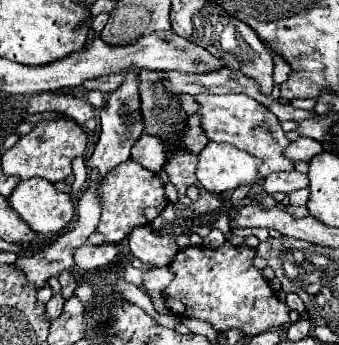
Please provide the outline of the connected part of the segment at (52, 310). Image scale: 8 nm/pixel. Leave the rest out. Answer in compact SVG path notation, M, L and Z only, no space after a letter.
M53 294L53 298L47 302L47 306L45 306L45 316L49 318L49 322L55 320L55 318L61 314L63 302L65 302L65 300L61 298L61 294Z

